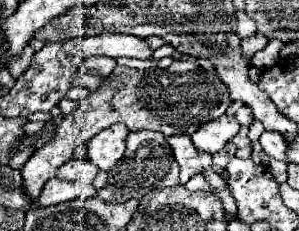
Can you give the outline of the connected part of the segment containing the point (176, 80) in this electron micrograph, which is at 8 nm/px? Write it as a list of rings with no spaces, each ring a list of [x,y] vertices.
[[[176,59],[168,69],[138,71],[116,65],[104,79],[98,91],[90,93],[74,113],[66,115],[56,127],[56,137],[38,149],[22,167],[22,189],[26,197],[36,203],[42,187],[52,179],[60,165],[64,165],[80,143],[88,143],[102,129],[124,123],[130,131],[160,131],[162,135],[192,135],[206,121],[218,119],[230,105],[228,87],[216,73],[202,69],[196,61]]]

